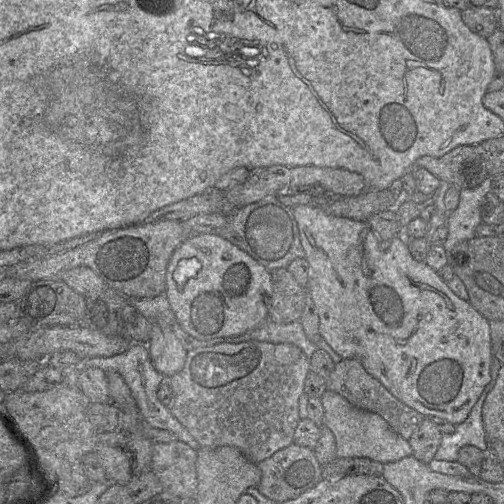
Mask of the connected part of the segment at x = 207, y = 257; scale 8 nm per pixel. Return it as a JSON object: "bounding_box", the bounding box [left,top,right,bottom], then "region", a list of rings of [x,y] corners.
{"bounding_box":[165,234,271,340],"region":[[[216,234],[191,235],[173,252],[165,294],[180,327],[198,340],[248,332],[268,320],[271,273],[246,252]]]}

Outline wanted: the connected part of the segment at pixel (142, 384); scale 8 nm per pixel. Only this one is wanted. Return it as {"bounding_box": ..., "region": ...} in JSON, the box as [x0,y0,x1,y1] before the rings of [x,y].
{"bounding_box":[79,343,200,451],"region":[[[131,343],[125,352],[110,357],[82,358],[82,365],[79,368],[89,367],[100,368],[105,372],[119,373],[129,387],[131,395],[136,402],[140,418],[144,423],[153,428],[172,432],[177,440],[185,442],[196,451],[200,448],[187,429],[171,414],[168,407],[163,405],[157,398],[157,389],[160,383],[169,377],[165,377],[154,368],[146,344]]]}

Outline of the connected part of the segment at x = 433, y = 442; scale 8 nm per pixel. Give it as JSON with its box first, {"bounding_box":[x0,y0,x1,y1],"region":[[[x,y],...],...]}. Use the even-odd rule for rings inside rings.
{"bounding_box":[408,418,442,464],"region":[[[424,418],[418,429],[408,439],[412,449],[411,456],[428,464],[434,459],[441,444],[442,435],[430,418]]]}

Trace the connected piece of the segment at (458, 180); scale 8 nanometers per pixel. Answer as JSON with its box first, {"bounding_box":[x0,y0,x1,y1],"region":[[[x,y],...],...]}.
{"bounding_box":[415,145,489,190],"region":[[[479,145],[458,146],[439,158],[420,157],[415,167],[425,168],[459,190],[474,189],[489,178]]]}

